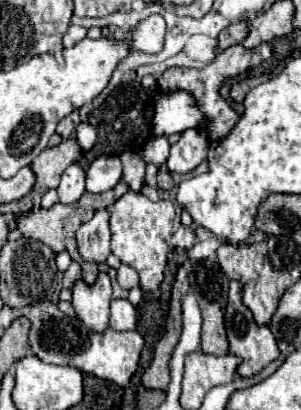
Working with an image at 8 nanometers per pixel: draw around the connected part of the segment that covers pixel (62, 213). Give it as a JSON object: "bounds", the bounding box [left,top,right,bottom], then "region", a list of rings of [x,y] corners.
{"bounds":[16,179,128,285],"region":[[[120,179],[116,187],[112,187],[110,191],[106,193],[100,193],[100,195],[92,195],[92,193],[84,193],[80,197],[80,201],[76,203],[70,203],[70,205],[62,205],[62,203],[56,203],[54,207],[50,207],[48,211],[42,211],[42,209],[34,209],[34,211],[28,211],[28,213],[22,213],[22,215],[16,215],[16,221],[18,221],[18,229],[24,233],[24,237],[32,237],[36,241],[42,241],[44,245],[48,245],[54,253],[62,253],[62,251],[68,251],[72,261],[80,263],[82,267],[82,279],[92,285],[96,279],[98,279],[98,267],[94,263],[88,263],[82,259],[82,255],[78,253],[78,247],[76,247],[76,239],[74,239],[74,233],[80,229],[82,223],[86,223],[98,209],[104,209],[108,207],[110,203],[114,203],[114,199],[118,199],[124,191],[128,189],[128,185]]]}

